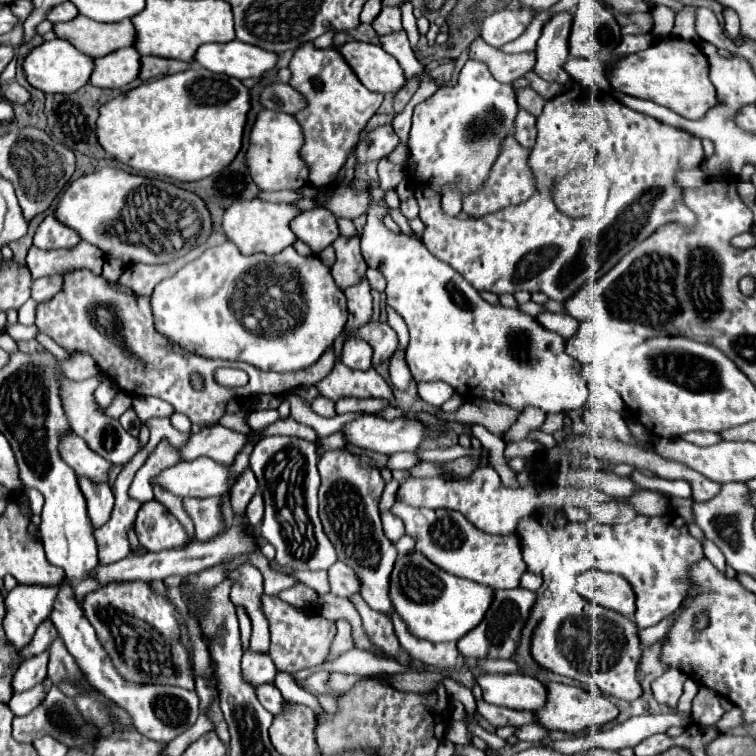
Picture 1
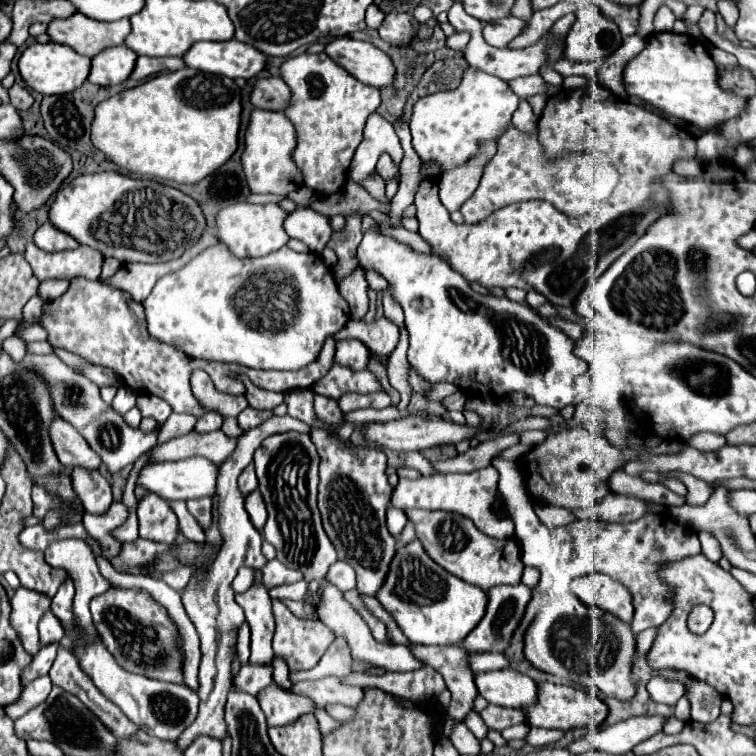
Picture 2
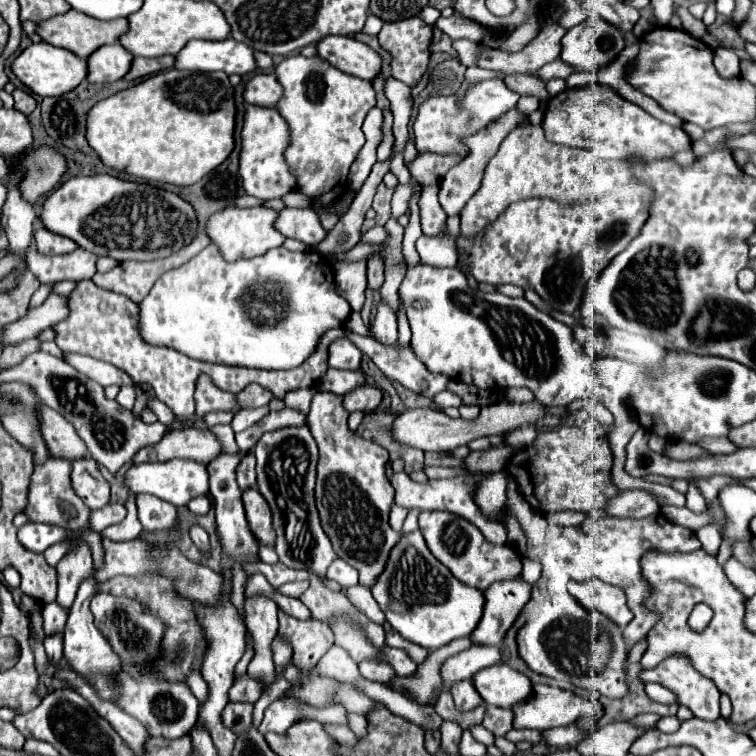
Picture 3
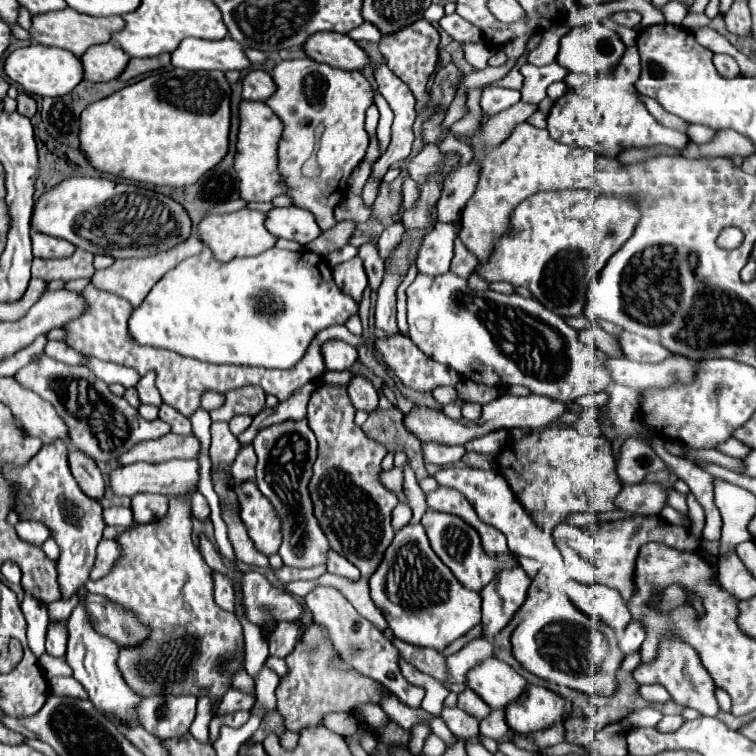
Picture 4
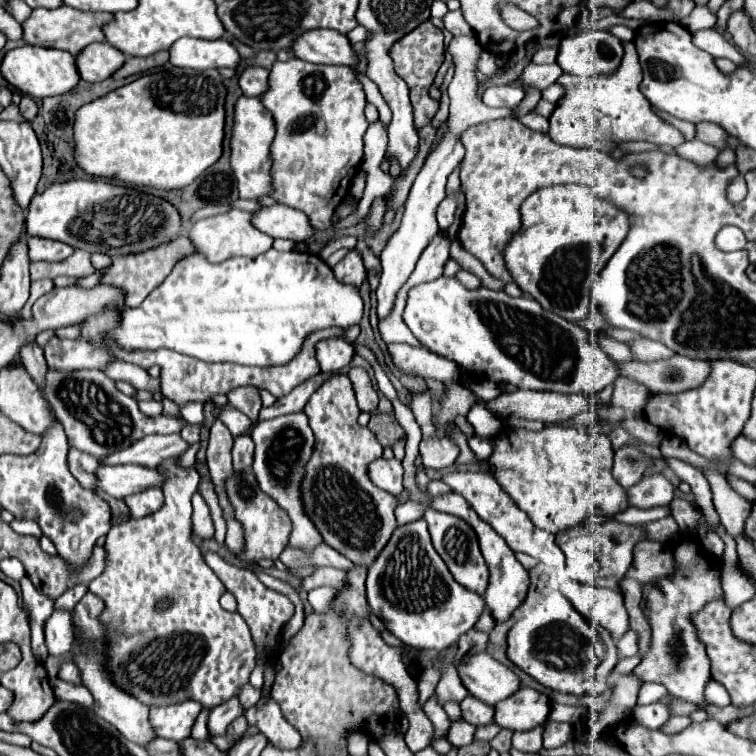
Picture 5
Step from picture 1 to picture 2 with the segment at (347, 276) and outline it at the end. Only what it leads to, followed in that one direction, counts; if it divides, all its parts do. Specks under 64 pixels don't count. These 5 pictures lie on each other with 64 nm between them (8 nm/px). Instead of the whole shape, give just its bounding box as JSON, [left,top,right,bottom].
[328,216,362,280]

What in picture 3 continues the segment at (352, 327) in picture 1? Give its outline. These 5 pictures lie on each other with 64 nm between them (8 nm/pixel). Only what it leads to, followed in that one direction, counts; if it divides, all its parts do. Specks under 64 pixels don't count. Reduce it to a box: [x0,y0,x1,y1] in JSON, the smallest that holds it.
[334,262,366,312]

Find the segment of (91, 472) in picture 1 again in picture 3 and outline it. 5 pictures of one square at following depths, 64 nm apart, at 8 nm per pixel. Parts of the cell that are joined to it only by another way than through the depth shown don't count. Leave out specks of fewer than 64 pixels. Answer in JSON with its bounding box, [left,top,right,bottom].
[40,406,90,462]

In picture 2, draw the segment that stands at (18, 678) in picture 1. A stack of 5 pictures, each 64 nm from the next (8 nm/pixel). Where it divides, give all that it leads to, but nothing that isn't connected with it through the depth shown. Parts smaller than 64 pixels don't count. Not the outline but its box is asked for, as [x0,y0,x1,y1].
[22,644,58,686]

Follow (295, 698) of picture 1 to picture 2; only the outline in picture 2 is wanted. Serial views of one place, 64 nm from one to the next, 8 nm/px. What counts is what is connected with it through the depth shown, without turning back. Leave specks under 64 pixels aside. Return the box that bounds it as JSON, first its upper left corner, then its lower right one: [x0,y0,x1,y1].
[272,658,338,734]

